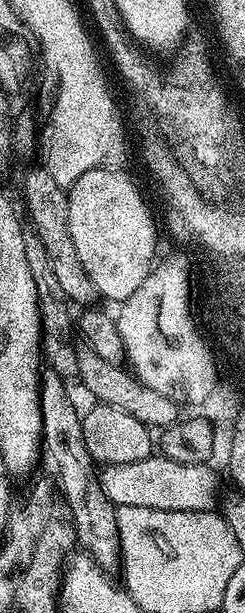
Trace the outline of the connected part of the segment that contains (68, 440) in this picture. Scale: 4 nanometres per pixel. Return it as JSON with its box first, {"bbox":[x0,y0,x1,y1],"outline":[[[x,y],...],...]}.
{"bbox":[39,367,121,574],"outline":[[[42,367],[39,373],[39,410],[41,411],[41,442],[44,455],[57,463],[57,480],[65,495],[68,515],[77,530],[77,544],[101,569],[110,574],[121,568],[121,543],[117,537],[117,508],[103,494],[98,469],[83,442],[81,416],[72,408],[63,386],[63,379],[52,368]]]}

